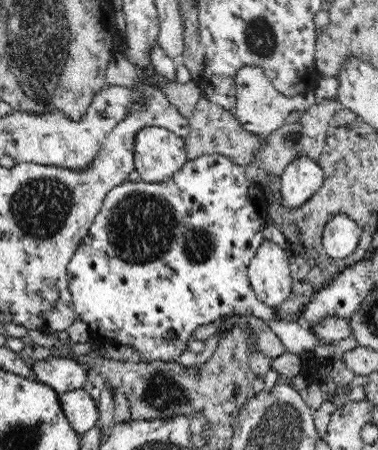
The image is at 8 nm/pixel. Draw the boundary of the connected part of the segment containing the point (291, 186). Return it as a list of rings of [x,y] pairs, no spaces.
[[[306,155],[286,166],[281,178],[280,199],[288,209],[297,209],[308,202],[322,187],[324,174],[317,162]]]

